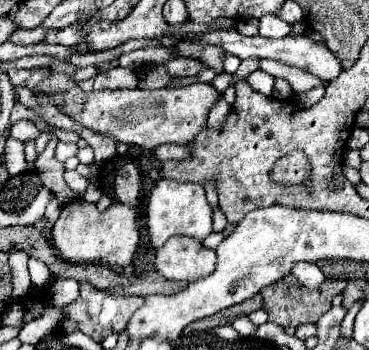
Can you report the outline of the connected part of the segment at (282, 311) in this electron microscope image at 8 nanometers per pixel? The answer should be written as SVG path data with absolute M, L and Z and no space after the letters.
M285 275L277 283L271 283L261 291L265 307L269 309L269 321L281 327L299 327L303 323L317 323L331 307L331 299L339 295L347 285L347 279L325 279L317 289L309 289L299 283L295 275Z

